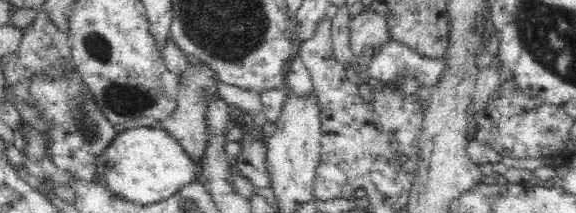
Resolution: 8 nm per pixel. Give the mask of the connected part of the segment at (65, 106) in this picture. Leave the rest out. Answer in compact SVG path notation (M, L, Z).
M76 67L67 69L65 75L50 79L50 77L33 77L31 79L31 96L35 98L35 109L44 119L50 121L50 144L47 151L51 154L53 162L72 177L81 180L98 182L100 177L94 175L94 161L106 149L111 140L117 135L113 124L98 110L98 105L93 103L90 91L81 81L81 76Z

